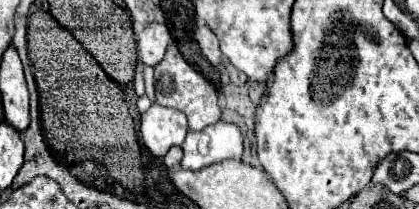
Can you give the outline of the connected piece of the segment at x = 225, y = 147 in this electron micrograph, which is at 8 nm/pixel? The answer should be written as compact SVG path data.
M218 121L202 131L190 131L184 145L184 157L180 167L186 171L200 171L204 167L210 167L214 163L226 161L226 159L242 159L244 153L244 143L242 143L242 131L236 123L228 123L228 121Z

